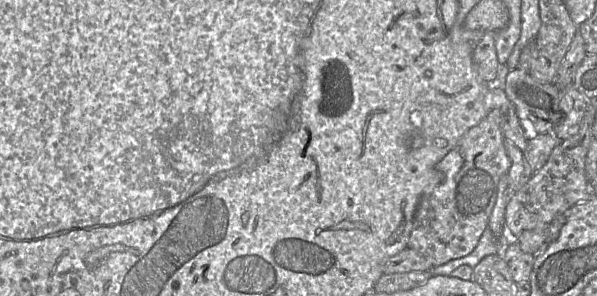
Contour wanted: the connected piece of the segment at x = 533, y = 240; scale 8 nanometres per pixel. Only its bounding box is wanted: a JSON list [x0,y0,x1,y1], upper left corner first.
[517,214,565,256]

